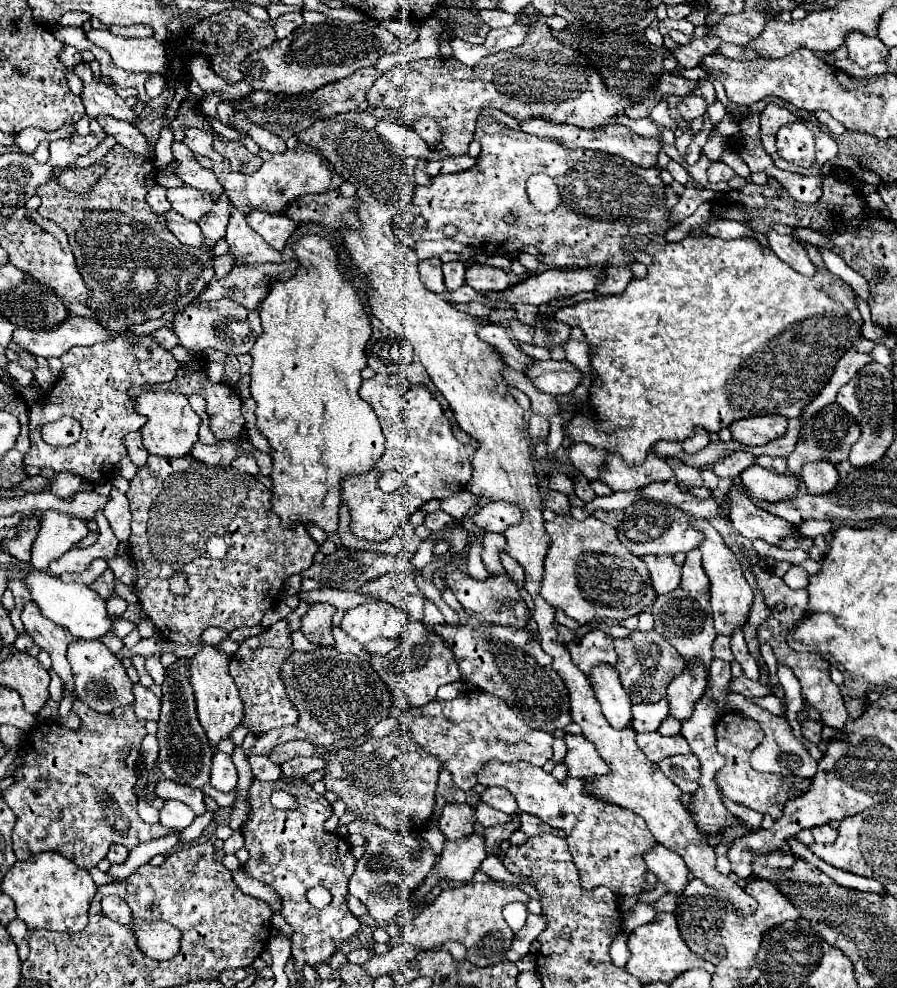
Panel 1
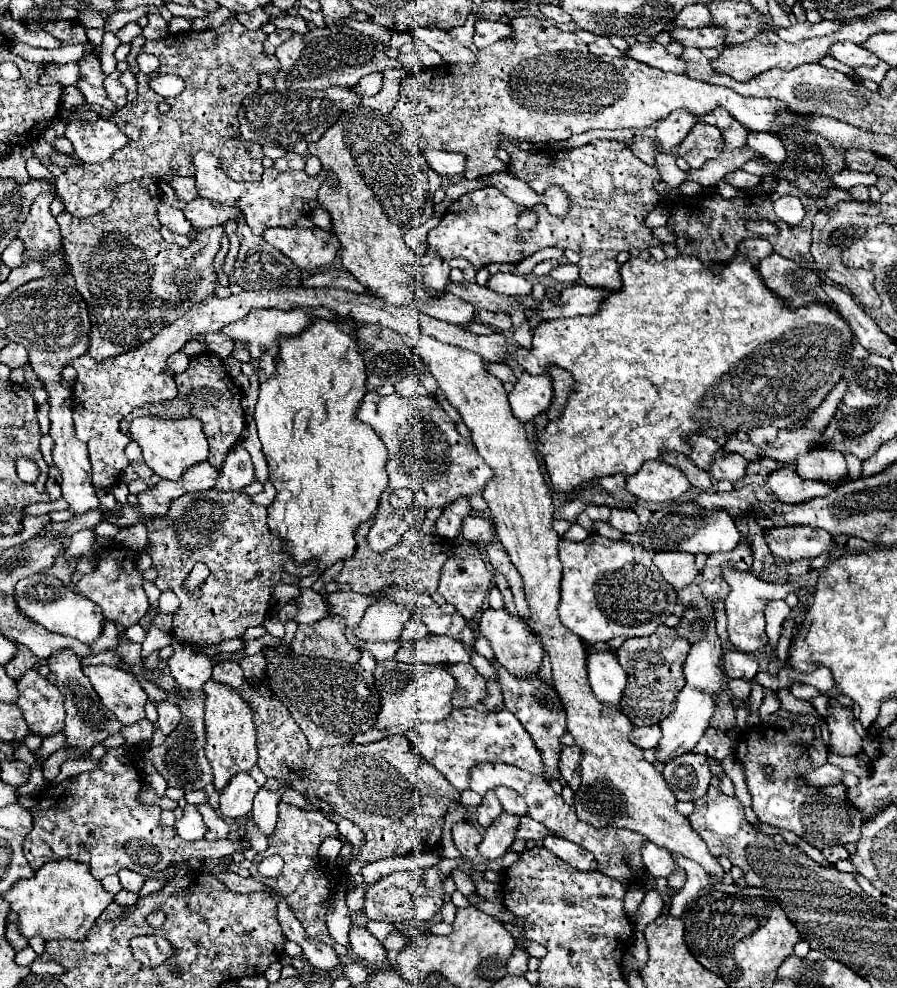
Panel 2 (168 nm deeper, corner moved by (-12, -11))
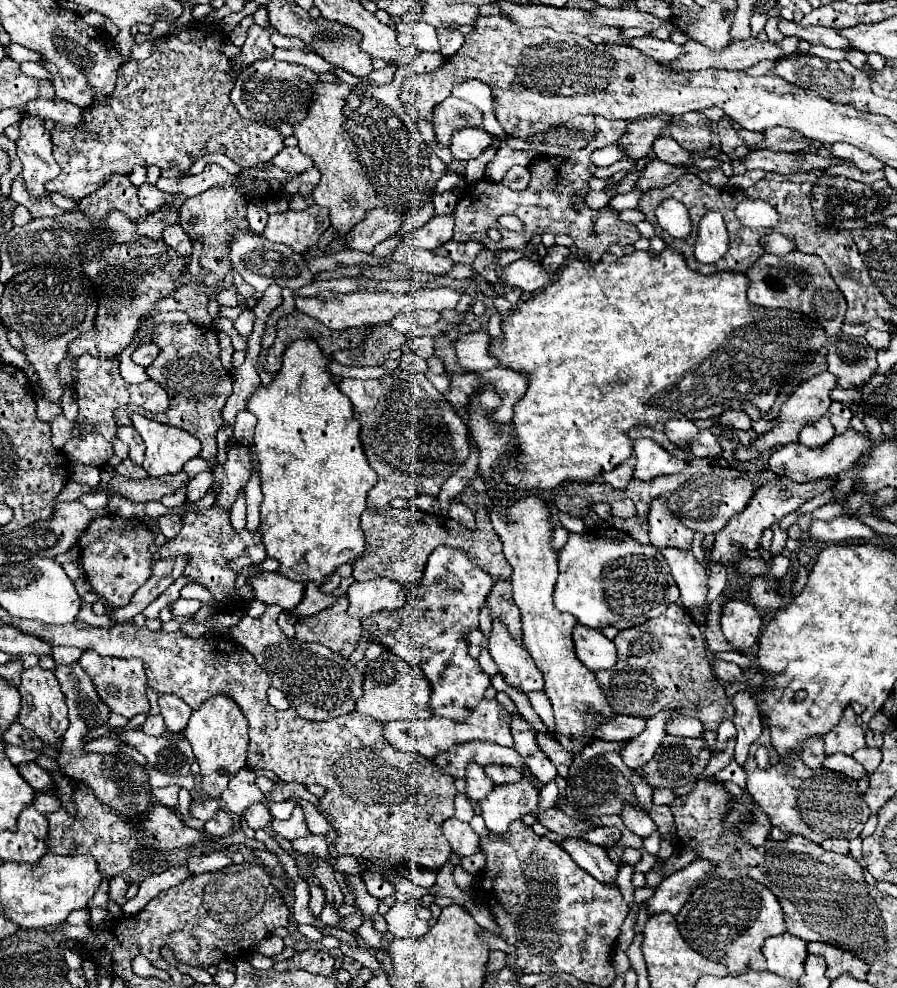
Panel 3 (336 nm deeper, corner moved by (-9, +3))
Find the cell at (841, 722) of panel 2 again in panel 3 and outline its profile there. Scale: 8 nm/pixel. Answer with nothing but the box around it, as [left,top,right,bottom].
[823,708,865,754]

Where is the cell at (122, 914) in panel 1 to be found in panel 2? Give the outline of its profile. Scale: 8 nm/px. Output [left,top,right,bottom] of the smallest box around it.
[130,936,174,968]

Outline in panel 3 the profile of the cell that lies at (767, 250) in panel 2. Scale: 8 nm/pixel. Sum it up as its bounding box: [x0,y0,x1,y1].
[759,232,795,254]

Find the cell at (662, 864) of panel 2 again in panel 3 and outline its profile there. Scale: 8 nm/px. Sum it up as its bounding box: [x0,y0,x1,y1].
[621,804,657,838]

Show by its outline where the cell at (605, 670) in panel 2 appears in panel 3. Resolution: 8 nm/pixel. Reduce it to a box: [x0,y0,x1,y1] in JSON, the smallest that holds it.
[573,624,617,672]

